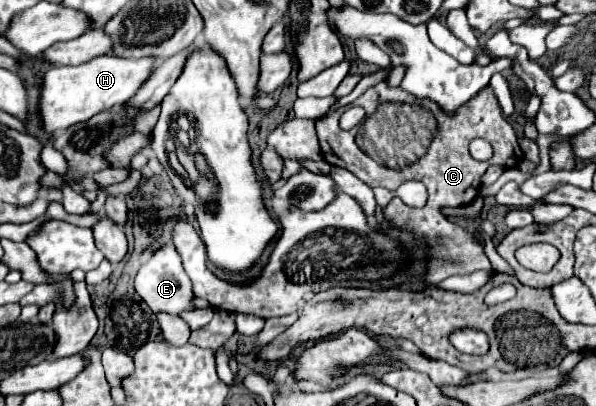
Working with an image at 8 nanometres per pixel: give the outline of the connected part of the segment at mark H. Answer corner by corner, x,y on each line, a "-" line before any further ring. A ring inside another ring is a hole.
97,56
79,66
53,66
45,74
43,94
41,94
41,118
47,132
65,132
77,122
85,122
95,114
109,110
113,106
123,106
137,94
137,90
147,82
153,72
155,58
119,58
119,56

